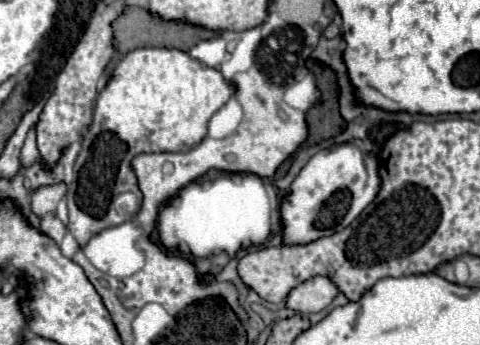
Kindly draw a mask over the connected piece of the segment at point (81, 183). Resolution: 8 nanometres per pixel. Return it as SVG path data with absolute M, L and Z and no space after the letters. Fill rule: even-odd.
M137 48L129 52L97 98L93 122L83 136L81 152L73 166L75 192L67 190L67 228L79 246L85 246L99 230L125 222L109 200L123 192L133 192L141 198L131 160L143 152L187 152L197 146L207 136L209 118L233 92L235 88L223 80L221 72L201 68L197 60L181 50Z

